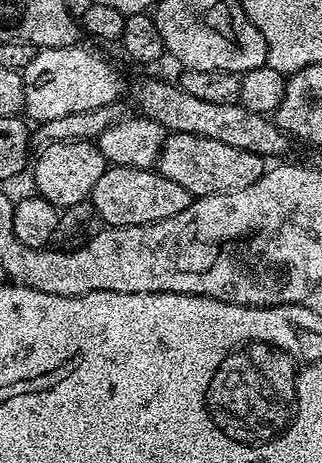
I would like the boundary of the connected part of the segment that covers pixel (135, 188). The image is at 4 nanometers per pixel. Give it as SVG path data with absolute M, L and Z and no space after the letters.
M109 165L99 175L91 194L91 202L100 220L106 226L146 225L159 219L171 219L171 215L179 215L189 206L191 194L179 183L171 183L153 169L136 169L122 165Z

